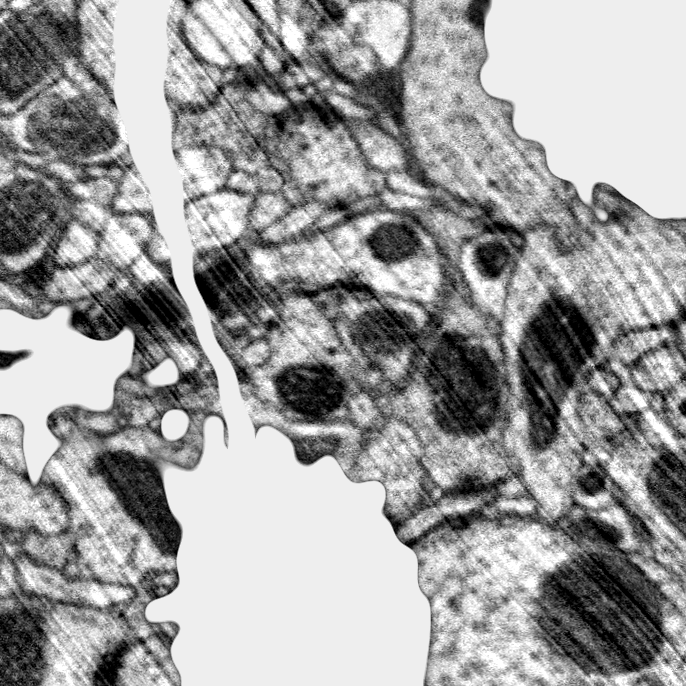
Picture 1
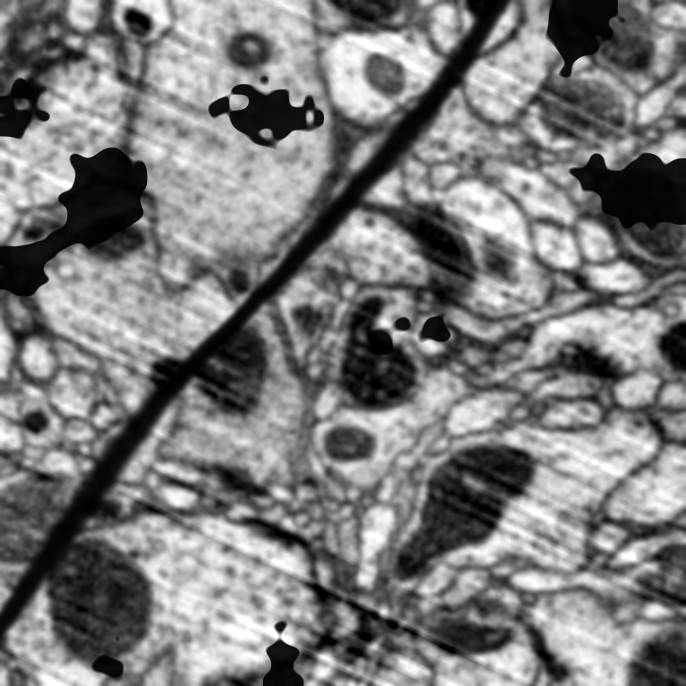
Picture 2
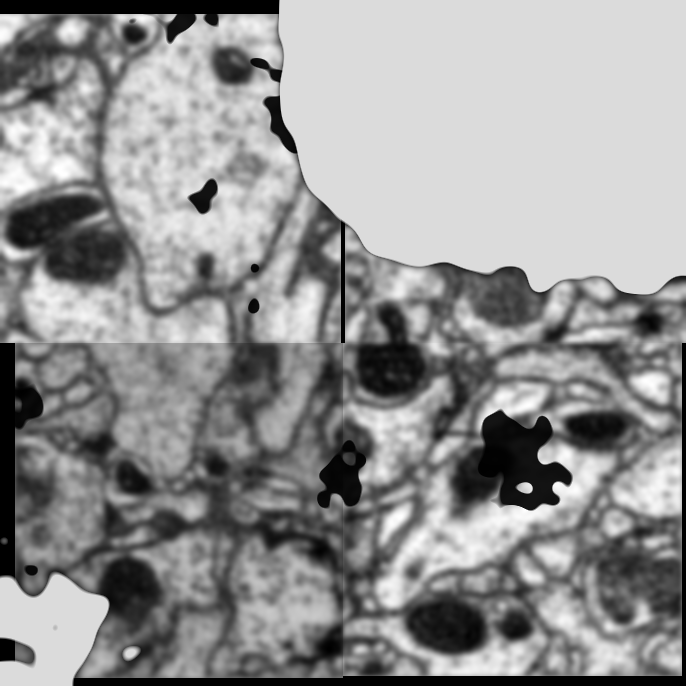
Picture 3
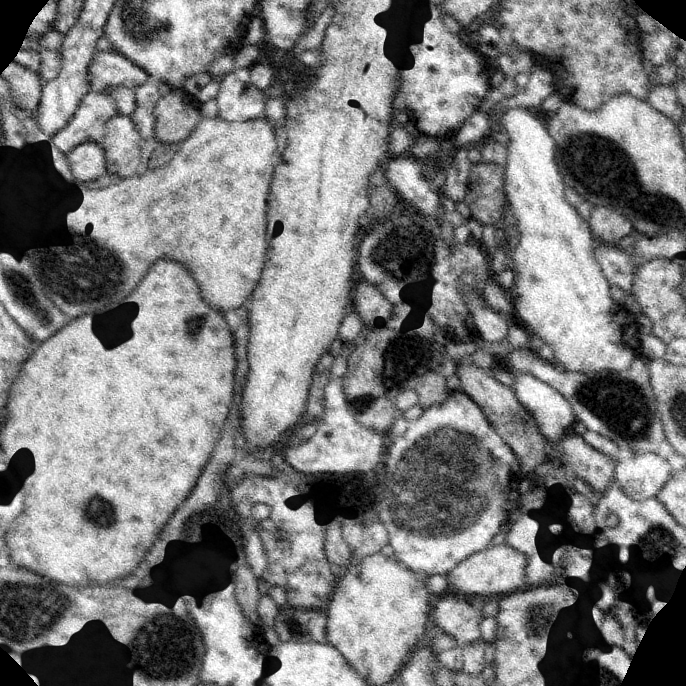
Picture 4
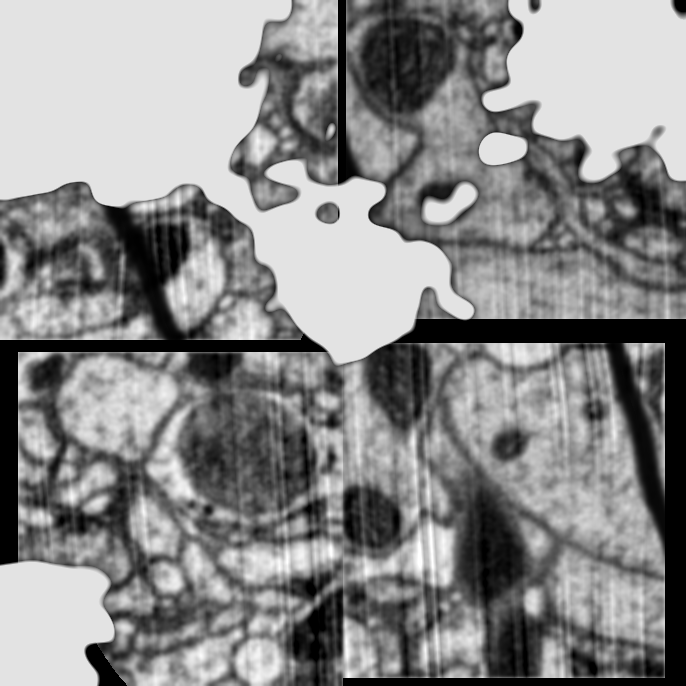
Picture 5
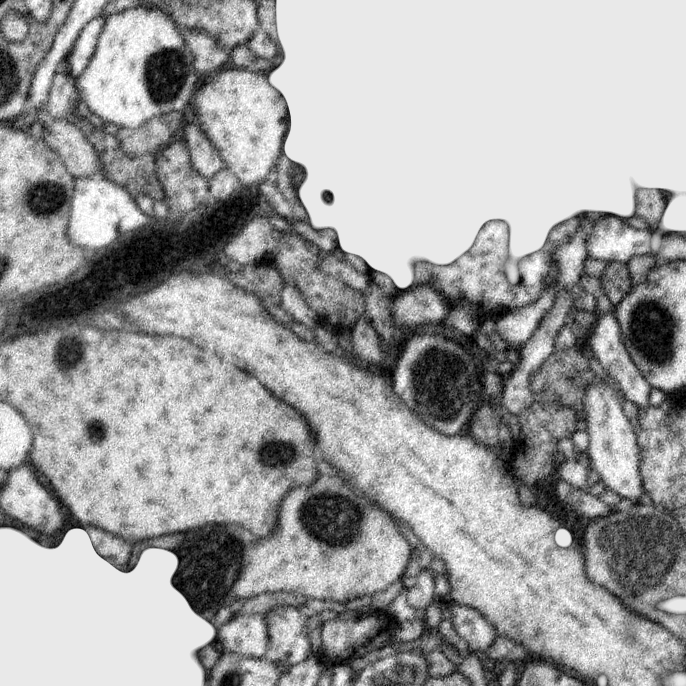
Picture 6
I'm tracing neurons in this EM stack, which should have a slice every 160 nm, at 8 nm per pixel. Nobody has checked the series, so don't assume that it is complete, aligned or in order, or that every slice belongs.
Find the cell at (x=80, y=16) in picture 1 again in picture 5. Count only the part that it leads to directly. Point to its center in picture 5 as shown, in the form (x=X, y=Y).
(x=107, y=401)

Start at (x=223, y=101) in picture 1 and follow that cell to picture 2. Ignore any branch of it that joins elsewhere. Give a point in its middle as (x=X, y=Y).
(x=457, y=135)

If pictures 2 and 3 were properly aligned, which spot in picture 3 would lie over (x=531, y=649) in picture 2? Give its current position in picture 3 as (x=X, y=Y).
(x=532, y=643)

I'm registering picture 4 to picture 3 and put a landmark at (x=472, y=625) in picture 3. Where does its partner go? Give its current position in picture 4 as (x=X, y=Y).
(x=621, y=180)

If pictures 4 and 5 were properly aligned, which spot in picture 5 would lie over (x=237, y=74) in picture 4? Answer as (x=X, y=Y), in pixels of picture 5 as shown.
(x=603, y=207)

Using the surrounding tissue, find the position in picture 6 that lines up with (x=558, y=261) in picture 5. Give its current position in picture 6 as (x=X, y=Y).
(x=434, y=555)

